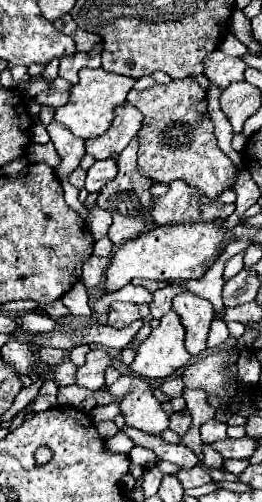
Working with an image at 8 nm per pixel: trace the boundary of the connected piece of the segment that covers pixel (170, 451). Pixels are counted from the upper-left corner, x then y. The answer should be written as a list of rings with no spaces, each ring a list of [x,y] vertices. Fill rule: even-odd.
[[[126,425],[122,431],[126,433],[128,439],[134,441],[134,445],[142,445],[142,447],[152,449],[158,455],[158,459],[166,459],[170,463],[176,463],[182,469],[192,469],[198,465],[196,455],[186,445],[164,443],[164,441],[160,441],[160,437],[148,435],[148,433],[138,433],[138,429],[134,429],[130,425]]]

